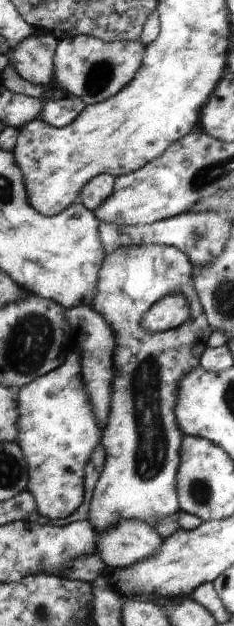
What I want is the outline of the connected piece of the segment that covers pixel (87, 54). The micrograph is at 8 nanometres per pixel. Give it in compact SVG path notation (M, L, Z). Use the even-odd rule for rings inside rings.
M81 34L61 40L56 51L56 78L62 89L79 97L86 106L98 104L116 96L131 83L144 61L147 46L137 41L103 41Z

